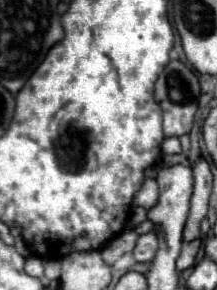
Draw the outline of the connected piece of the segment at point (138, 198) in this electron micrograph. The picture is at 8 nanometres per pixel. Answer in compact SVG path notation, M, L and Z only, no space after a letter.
M145 180L143 186L141 186L141 190L139 190L139 192L135 194L135 198L133 198L133 206L151 208L151 206L155 206L157 196L159 196L157 182L155 182L155 180Z

